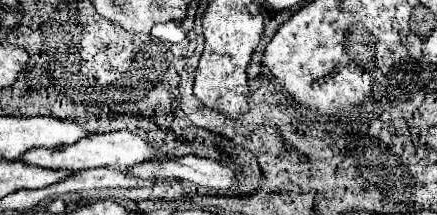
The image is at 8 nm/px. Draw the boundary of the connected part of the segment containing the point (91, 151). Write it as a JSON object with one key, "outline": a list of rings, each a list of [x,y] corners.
{"outline":[[[122,130],[122,132],[108,132],[108,134],[90,134],[90,136],[84,136],[84,140],[78,140],[78,144],[70,144],[66,148],[32,148],[30,152],[26,152],[26,156],[18,160],[26,164],[34,164],[38,168],[62,168],[68,172],[80,172],[80,170],[98,168],[98,166],[122,170],[152,158],[154,158],[152,146],[148,146],[140,136],[134,136],[132,132]]]}

